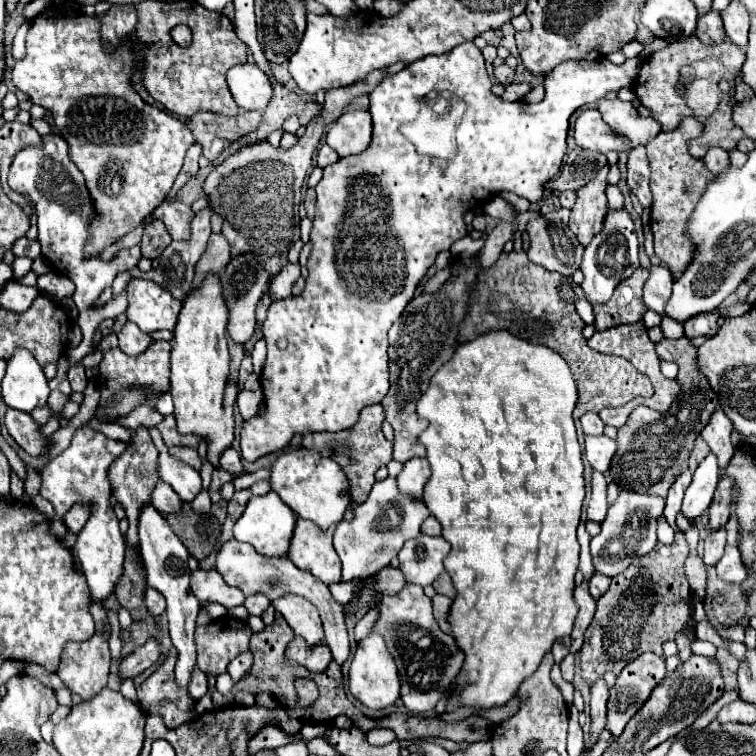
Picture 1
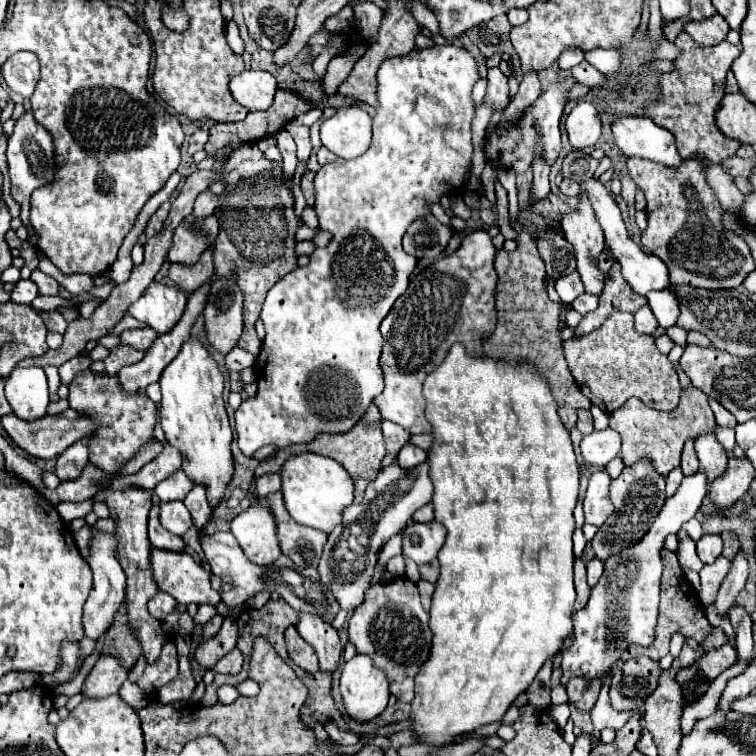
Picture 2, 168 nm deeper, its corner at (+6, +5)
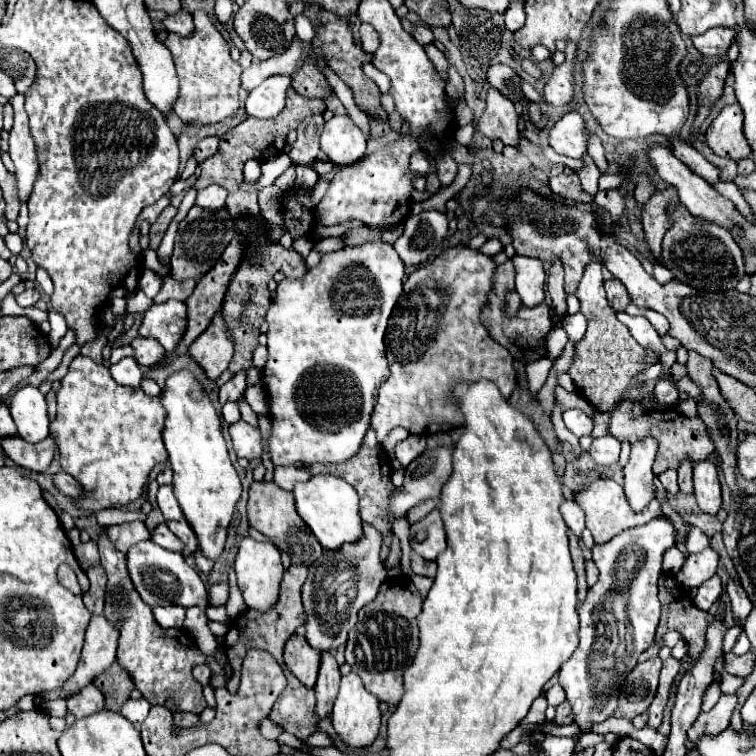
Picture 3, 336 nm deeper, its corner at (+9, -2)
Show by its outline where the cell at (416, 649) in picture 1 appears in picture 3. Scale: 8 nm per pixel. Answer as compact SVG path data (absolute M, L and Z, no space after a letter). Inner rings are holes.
M407 576L387 578L375 600L359 610L359 620L349 632L345 646L347 664L361 676L365 688L389 706L397 706L403 696L403 672L413 662L419 648L417 614L421 612L421 596L415 592L413 582Z

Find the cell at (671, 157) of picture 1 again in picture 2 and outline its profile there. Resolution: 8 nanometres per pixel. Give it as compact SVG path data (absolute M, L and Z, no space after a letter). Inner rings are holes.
M628 157L626 165L630 177L646 193L648 201L648 227L642 233L642 243L652 255L660 257L668 265L670 281L674 285L732 289L754 271L754 259L746 241L726 231L720 223L722 209L714 191L710 191L704 165L700 161L682 163L676 171L654 161L644 161L642 157Z

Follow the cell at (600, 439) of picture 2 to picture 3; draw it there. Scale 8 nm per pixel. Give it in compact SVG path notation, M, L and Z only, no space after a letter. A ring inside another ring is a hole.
M611 434L593 440L591 450L589 450L591 458L593 458L597 464L601 464L601 466L609 466L609 464L617 462L617 460L619 460L619 452L621 452L621 444L619 444L619 440L615 440L615 436L611 436Z

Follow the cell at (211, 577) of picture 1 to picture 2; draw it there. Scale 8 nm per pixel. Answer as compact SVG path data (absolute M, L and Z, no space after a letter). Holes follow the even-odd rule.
M152 549L152 571L160 591L170 593L182 605L216 605L220 593L210 583L210 573L188 553Z

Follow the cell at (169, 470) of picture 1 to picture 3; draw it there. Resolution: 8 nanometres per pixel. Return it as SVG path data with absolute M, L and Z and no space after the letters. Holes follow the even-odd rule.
M161 486L157 494L157 504L165 516L165 520L181 520L183 512L177 504L177 498L173 494L173 486Z

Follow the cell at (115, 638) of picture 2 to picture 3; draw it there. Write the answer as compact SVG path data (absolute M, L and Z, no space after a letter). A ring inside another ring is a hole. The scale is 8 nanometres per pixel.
M117 662L111 666L111 670L95 678L95 686L105 696L105 710L113 710L113 712L121 710L121 706L129 700L131 690L135 688L131 682L133 680L129 678L129 674L123 668L119 668Z

